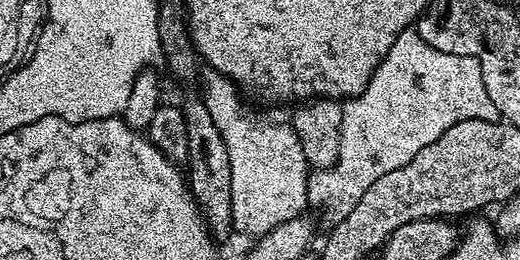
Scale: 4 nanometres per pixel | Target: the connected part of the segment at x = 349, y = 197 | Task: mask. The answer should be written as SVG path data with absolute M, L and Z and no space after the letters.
M417 28L400 31L396 43L392 43L388 55L384 55L376 67L368 87L364 87L360 96L351 97L342 105L338 164L315 168L307 176L306 204L311 210L322 213L316 217L317 224L321 228L323 225L323 230L332 230L348 215L348 211L352 211L352 207L356 207L356 203L360 203L364 191L368 191L380 175L388 175L388 171L404 167L404 163L413 159L423 147L428 147L428 143L436 143L448 127L456 127L456 123L464 119L497 121L499 117L496 103L488 99L488 87L484 87L482 68L476 58L452 55L436 51L436 47L428 47L428 43L420 39Z

